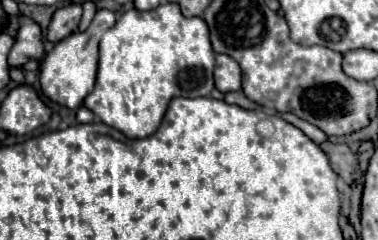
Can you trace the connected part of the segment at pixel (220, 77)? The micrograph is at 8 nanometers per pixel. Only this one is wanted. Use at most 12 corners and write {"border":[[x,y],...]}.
{"border":[[216,54],[214,82],[220,92],[240,90],[240,66]]}

